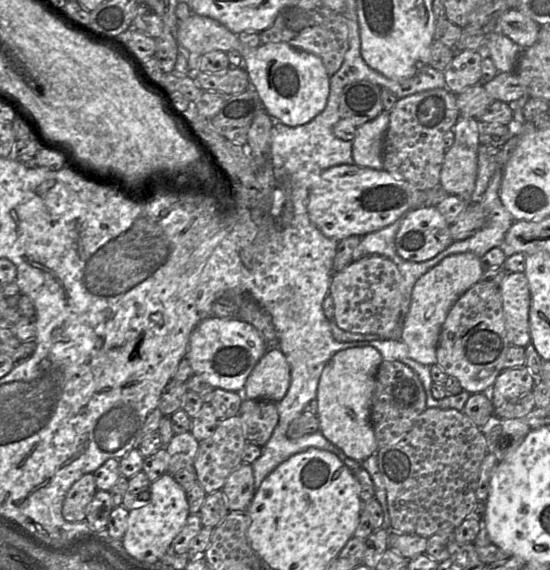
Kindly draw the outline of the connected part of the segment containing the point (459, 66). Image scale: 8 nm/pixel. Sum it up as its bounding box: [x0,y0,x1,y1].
[444,50,481,95]

